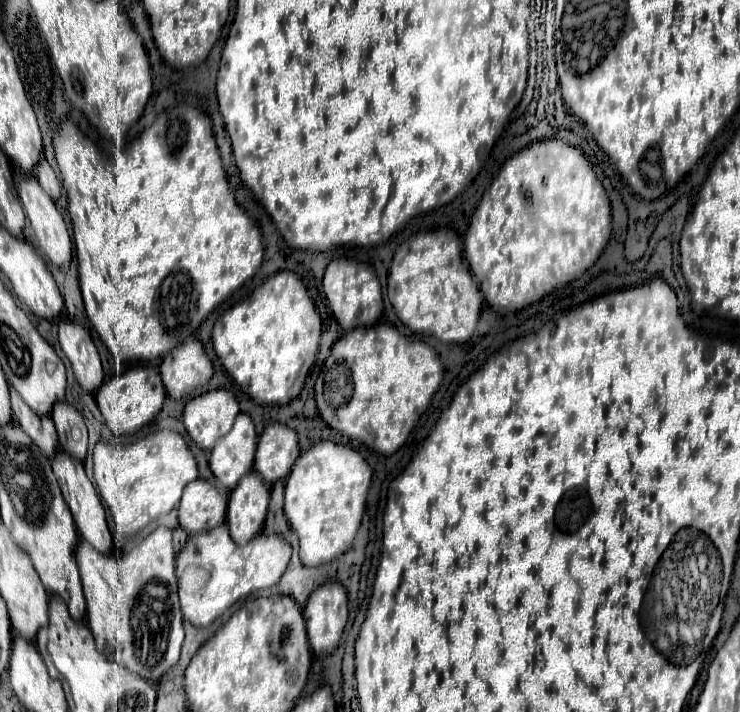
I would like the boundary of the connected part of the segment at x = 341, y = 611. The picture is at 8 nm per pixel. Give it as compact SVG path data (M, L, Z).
M335 581L317 587L305 605L303 617L313 653L317 657L331 655L339 647L349 617L345 587Z

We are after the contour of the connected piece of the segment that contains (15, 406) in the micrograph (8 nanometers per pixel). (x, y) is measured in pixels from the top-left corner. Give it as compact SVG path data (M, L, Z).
M11 391L11 409L13 419L19 423L19 427L31 437L31 441L41 449L43 455L53 459L57 453L57 431L51 417L33 415L33 411L29 411L27 403L21 399L21 395L17 395L17 391Z

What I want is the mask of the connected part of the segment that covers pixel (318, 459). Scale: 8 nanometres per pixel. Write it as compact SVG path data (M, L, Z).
M331 441L315 443L303 453L285 481L285 515L299 539L299 557L305 567L331 563L351 551L367 507L371 467L353 449Z

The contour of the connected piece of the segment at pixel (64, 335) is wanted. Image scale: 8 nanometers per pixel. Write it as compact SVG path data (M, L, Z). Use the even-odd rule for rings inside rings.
M61 321L59 345L71 361L71 369L79 387L87 393L95 393L103 381L103 367L89 333L79 323Z

